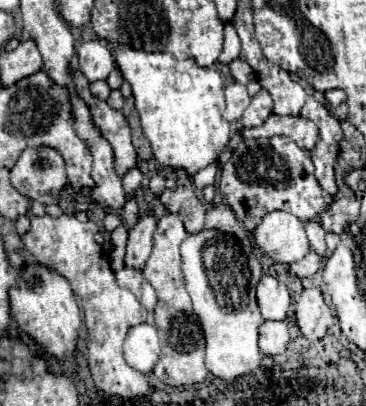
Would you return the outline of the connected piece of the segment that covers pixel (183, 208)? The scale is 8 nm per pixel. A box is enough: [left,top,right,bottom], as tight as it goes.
[160,168,206,234]

